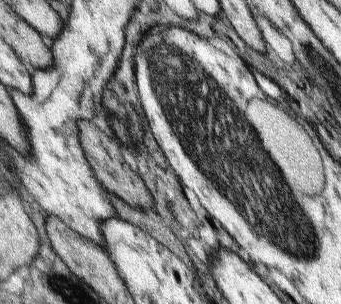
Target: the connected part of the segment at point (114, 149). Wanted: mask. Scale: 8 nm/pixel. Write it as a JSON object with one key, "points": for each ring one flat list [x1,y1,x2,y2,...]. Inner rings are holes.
{"points":[[81,119,79,122,79,141,85,152,85,157,88,159,89,164,92,167,96,179,99,179,101,185,110,194,117,195,122,198,128,205,135,208,144,207,154,208,154,201,146,189,146,185,142,183,142,179,128,167,128,163,124,161,122,157,122,151,120,151,120,145,118,145,118,139,110,139,106,133,100,131,98,127,90,119]]}

